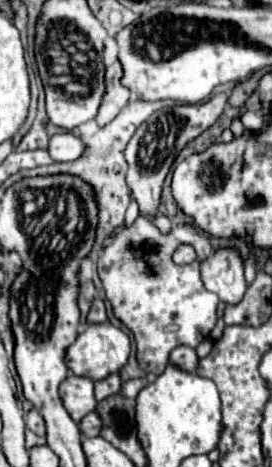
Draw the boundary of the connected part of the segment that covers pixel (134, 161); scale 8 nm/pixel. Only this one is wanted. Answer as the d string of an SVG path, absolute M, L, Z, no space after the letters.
M219 92L213 94L207 102L201 104L177 104L171 108L161 108L155 114L151 114L133 134L125 148L125 160L127 160L127 186L131 188L131 194L135 202L139 204L139 214L145 218L155 218L159 214L159 202L161 202L161 190L165 176L169 174L169 168L177 154L185 148L187 142L197 138L201 132L205 132L209 126L217 122L221 116L229 94Z

